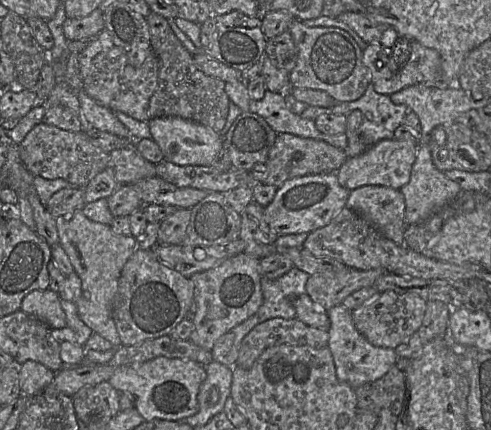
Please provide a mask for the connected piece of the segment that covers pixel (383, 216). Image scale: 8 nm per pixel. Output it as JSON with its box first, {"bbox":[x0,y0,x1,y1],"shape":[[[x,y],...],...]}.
{"bbox":[346,185,405,245],"shape":[[[366,185],[350,191],[346,207],[359,213],[385,237],[405,245],[405,199],[398,189]]]}

